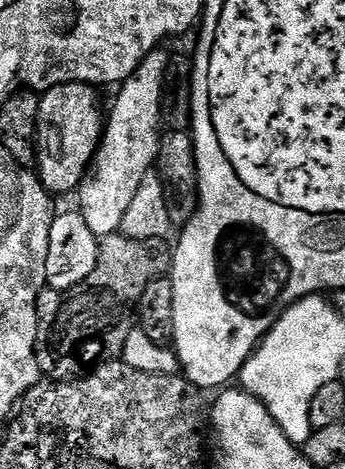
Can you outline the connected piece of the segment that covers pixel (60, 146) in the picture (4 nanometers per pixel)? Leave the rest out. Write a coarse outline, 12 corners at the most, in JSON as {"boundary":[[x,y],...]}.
{"boundary":[[46,90],[38,177],[52,196],[83,183],[103,132],[96,90]]}

